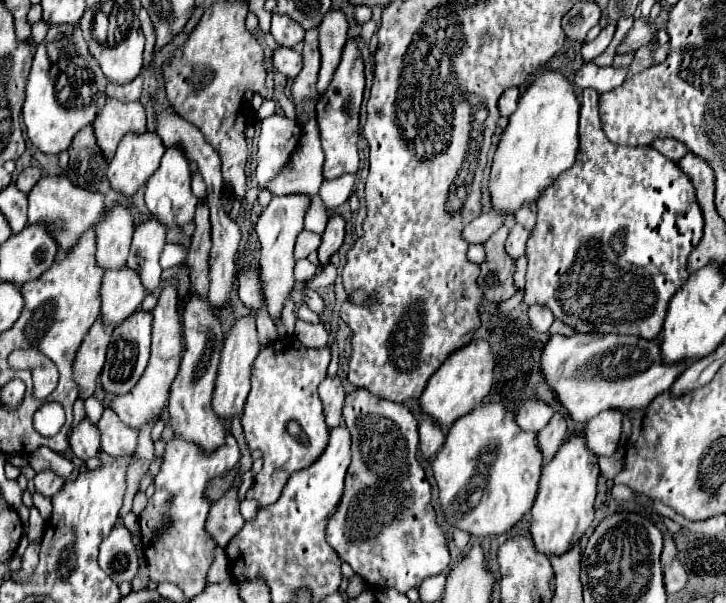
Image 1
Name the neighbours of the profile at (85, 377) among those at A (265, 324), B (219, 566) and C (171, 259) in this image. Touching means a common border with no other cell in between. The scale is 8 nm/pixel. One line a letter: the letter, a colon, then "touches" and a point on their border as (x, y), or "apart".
A: apart
B: apart
C: apart

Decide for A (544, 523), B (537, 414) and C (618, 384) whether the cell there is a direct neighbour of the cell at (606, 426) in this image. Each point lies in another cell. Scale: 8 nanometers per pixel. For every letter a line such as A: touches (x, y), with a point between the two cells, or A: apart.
A: touches (586, 445)
B: apart
C: touches (602, 411)

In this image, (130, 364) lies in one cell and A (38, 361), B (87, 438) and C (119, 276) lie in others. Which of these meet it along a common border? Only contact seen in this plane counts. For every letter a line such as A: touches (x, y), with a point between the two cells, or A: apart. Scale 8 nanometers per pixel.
A: apart
B: apart
C: touches (126, 319)

